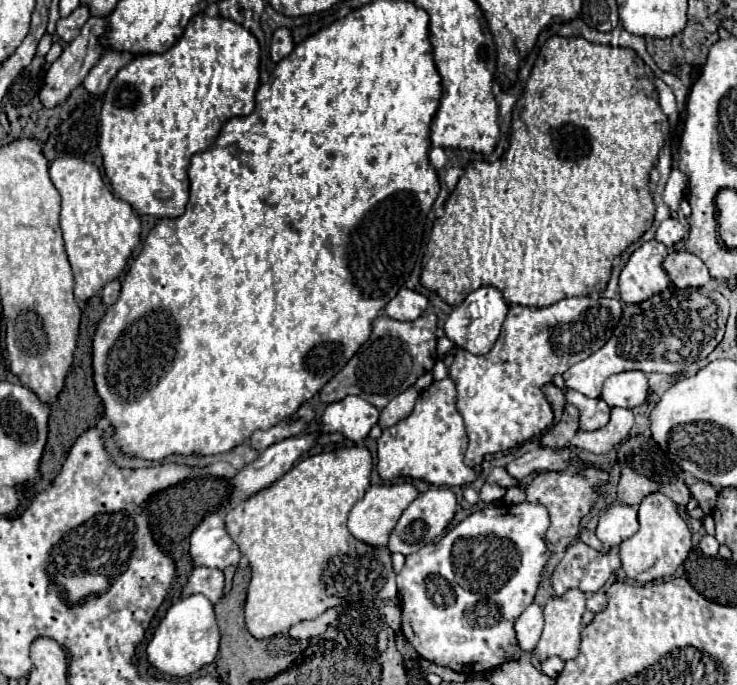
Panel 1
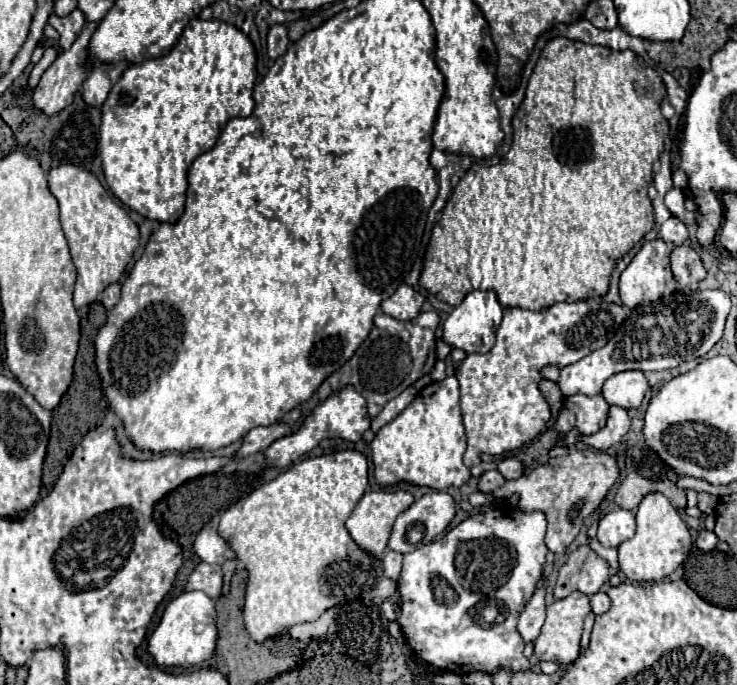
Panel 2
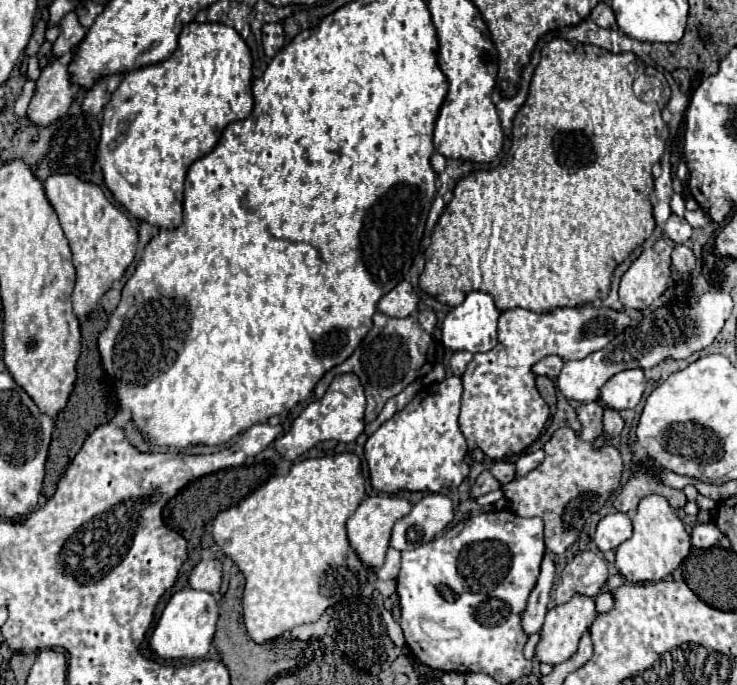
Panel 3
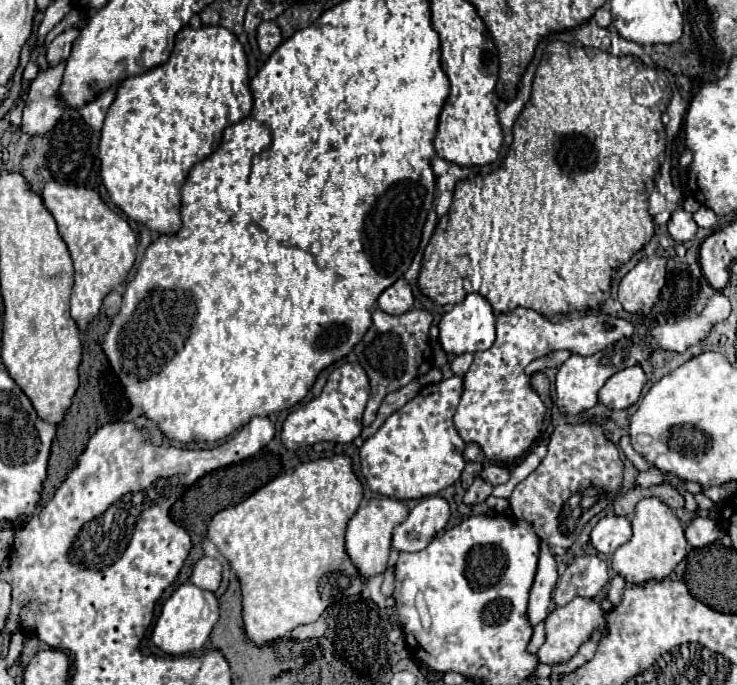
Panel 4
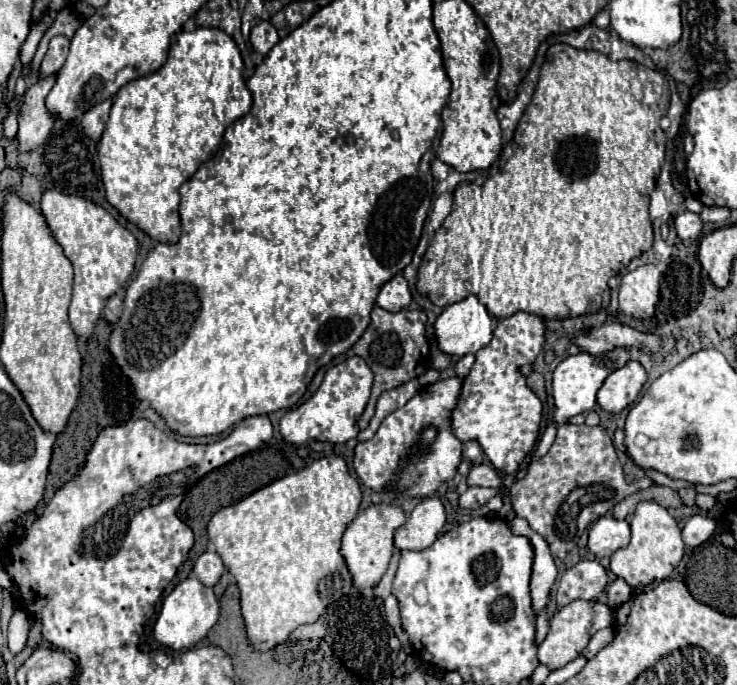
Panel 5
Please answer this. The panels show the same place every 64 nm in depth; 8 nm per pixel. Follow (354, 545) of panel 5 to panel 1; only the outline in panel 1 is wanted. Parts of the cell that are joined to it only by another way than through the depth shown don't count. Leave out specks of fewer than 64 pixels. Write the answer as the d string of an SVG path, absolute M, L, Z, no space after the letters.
M378 484L370 486L362 500L354 504L348 518L348 530L354 538L358 538L364 544L370 544L374 548L384 548L388 544L388 536L392 528L396 526L396 520L400 514L408 508L408 504L418 496L418 490L412 484Z

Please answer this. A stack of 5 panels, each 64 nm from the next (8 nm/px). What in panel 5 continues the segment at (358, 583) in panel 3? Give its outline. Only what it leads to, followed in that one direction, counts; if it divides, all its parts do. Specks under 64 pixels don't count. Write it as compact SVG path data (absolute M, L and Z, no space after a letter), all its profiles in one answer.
M330 456L256 490L248 498L218 510L210 518L208 538L236 580L248 640L256 650L264 652L286 642L292 630L316 622L328 604L352 590L350 572L340 556L340 540L348 520L356 518L360 500L360 484L348 474L346 462L340 456Z

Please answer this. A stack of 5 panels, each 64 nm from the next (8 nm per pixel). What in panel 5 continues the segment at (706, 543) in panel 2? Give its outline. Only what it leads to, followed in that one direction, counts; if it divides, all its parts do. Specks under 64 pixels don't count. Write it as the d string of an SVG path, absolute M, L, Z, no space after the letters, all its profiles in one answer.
M694 514L686 520L686 524L682 528L682 540L686 546L700 546L714 532L716 532L716 522L712 518Z

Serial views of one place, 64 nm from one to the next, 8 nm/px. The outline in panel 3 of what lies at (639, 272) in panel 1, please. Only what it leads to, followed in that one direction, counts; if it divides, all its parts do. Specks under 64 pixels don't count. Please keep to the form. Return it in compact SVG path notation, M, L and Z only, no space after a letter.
M660 238L652 248L644 250L640 258L626 270L620 280L620 302L624 308L644 310L662 296L670 282L670 252L672 244Z

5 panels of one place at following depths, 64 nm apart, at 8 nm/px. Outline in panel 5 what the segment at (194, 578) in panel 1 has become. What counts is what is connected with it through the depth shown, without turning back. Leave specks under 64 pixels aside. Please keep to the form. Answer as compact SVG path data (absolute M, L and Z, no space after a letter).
M204 552L196 562L194 562L194 576L208 586L216 586L224 572L222 558L216 552Z

